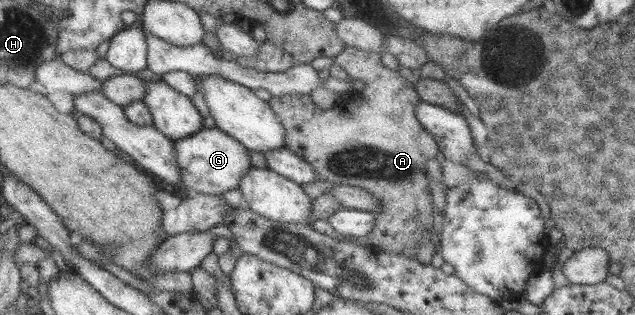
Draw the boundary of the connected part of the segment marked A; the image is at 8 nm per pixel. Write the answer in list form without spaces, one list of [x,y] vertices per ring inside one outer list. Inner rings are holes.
[[[344,45],[343,49],[336,55],[331,57],[333,63],[340,65],[350,76],[351,79],[357,79],[364,82],[364,88],[359,91],[353,91],[353,94],[350,94],[350,98],[342,104],[342,114],[338,114],[338,110],[330,110],[318,108],[314,106],[314,103],[311,101],[309,95],[294,95],[294,94],[284,94],[278,97],[271,97],[267,100],[268,106],[272,109],[272,112],[276,115],[276,118],[280,121],[280,124],[283,126],[284,134],[284,144],[286,148],[290,149],[290,152],[297,154],[300,158],[305,159],[305,161],[313,168],[313,171],[317,174],[319,178],[331,182],[332,185],[348,185],[356,186],[362,188],[369,192],[374,198],[379,200],[380,208],[378,214],[375,214],[374,218],[374,228],[370,230],[370,233],[367,234],[366,240],[370,242],[370,246],[374,247],[380,252],[388,252],[390,254],[404,255],[406,258],[417,258],[419,251],[420,241],[423,237],[423,234],[420,233],[420,230],[430,227],[432,225],[432,197],[430,197],[430,184],[428,179],[426,179],[426,173],[424,171],[424,163],[430,158],[439,158],[439,150],[437,149],[437,144],[434,142],[434,137],[426,132],[421,126],[420,123],[416,120],[415,117],[415,106],[419,100],[416,91],[414,91],[414,84],[412,79],[405,80],[404,77],[398,75],[394,70],[384,67],[380,63],[380,54],[372,51],[360,50],[348,45]]]

